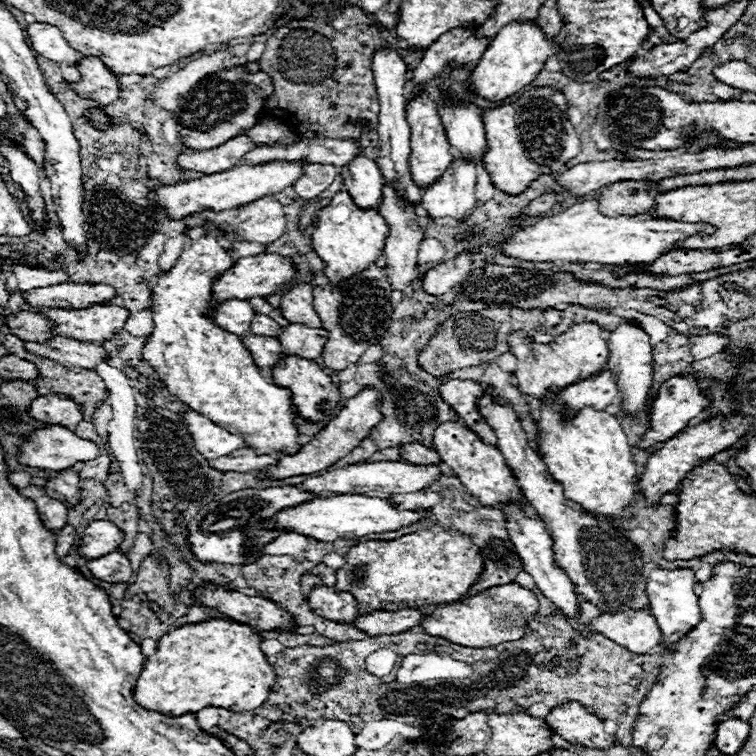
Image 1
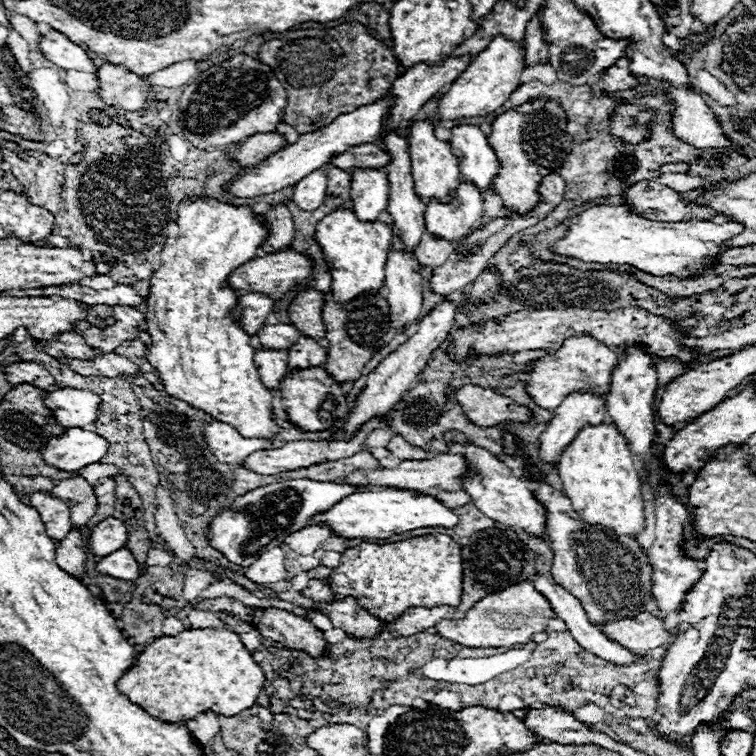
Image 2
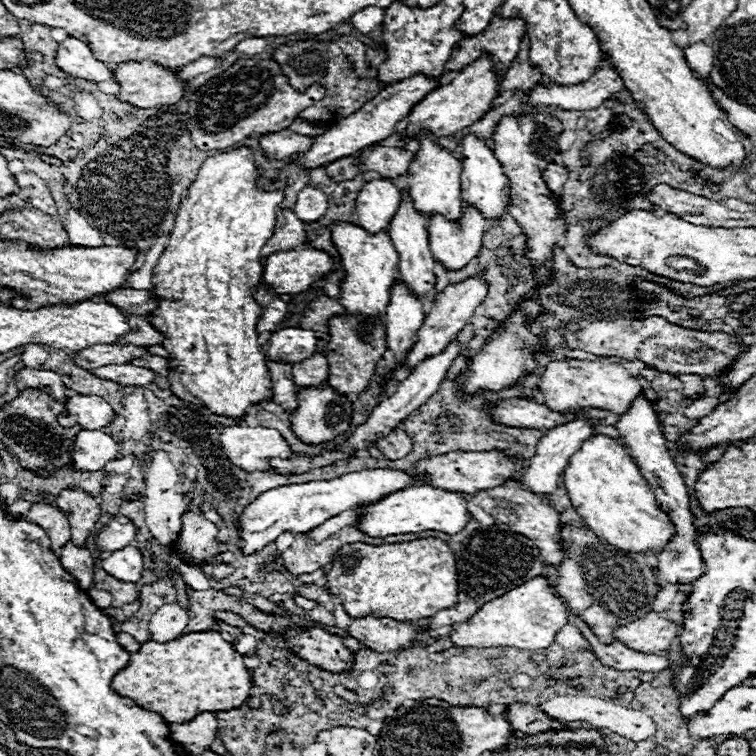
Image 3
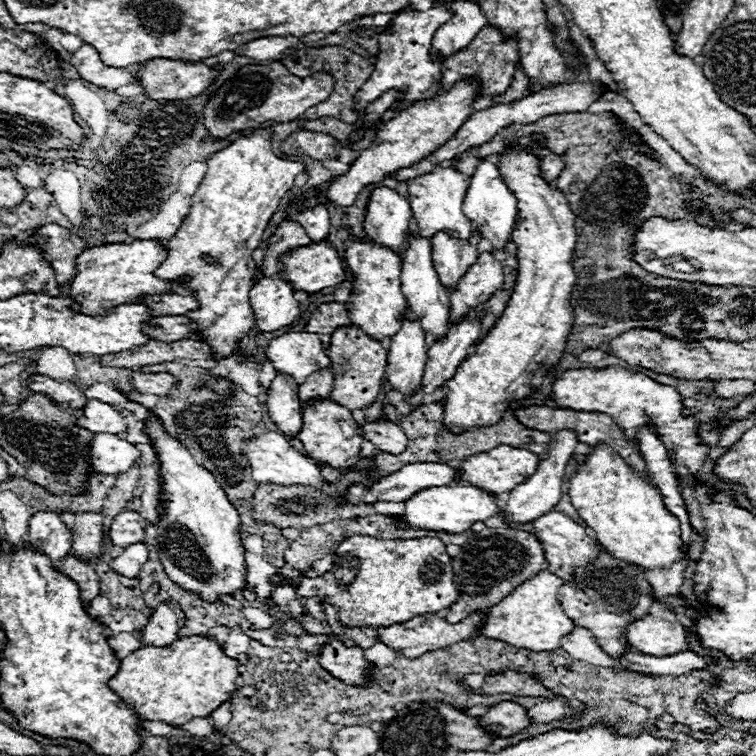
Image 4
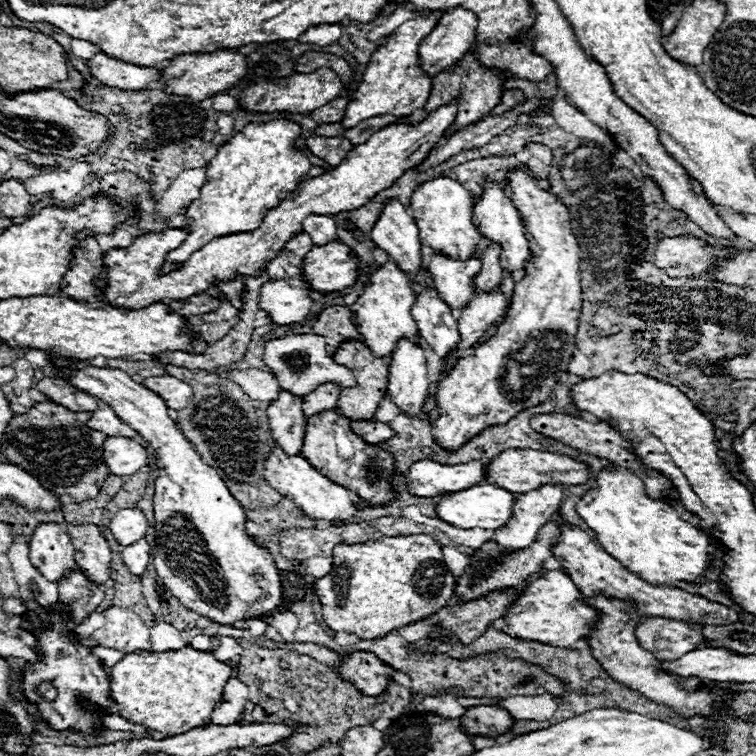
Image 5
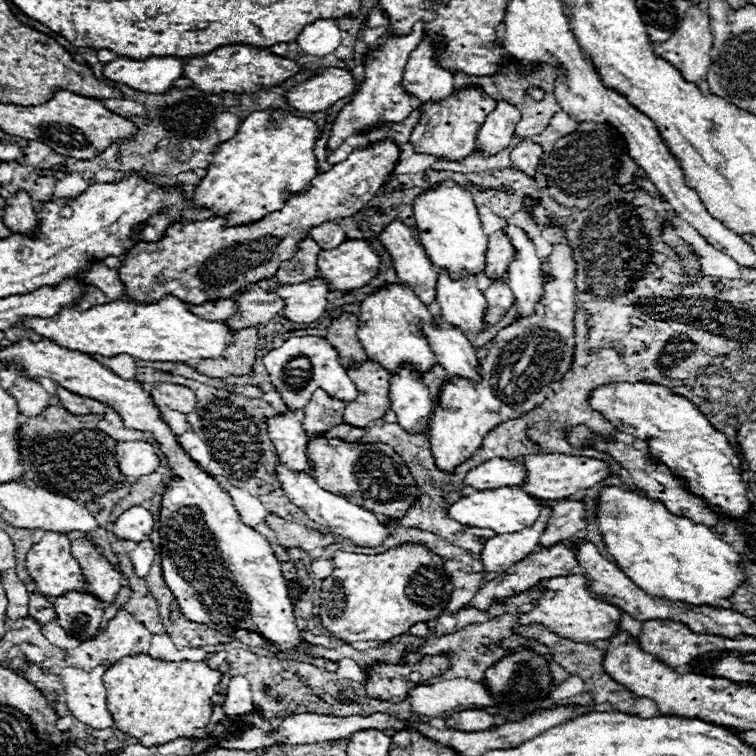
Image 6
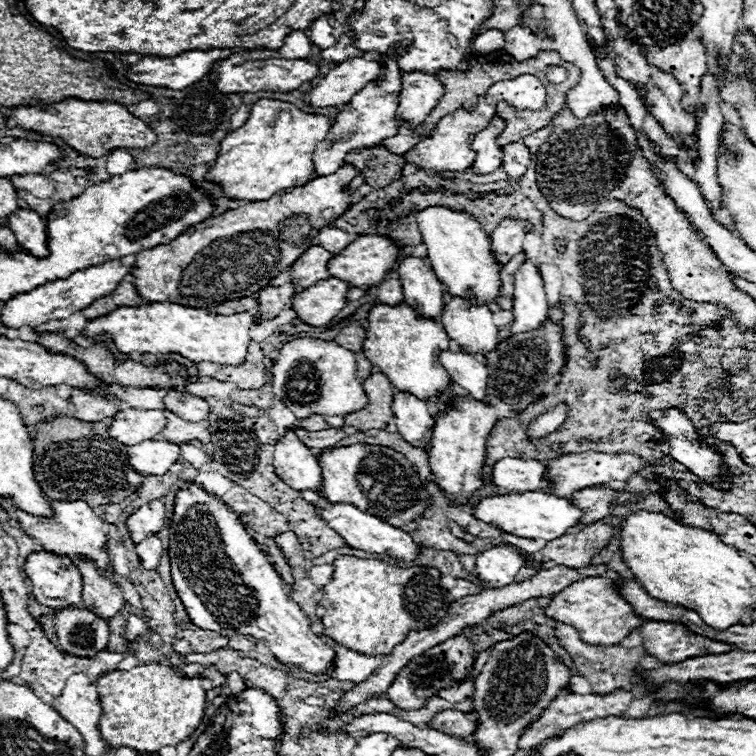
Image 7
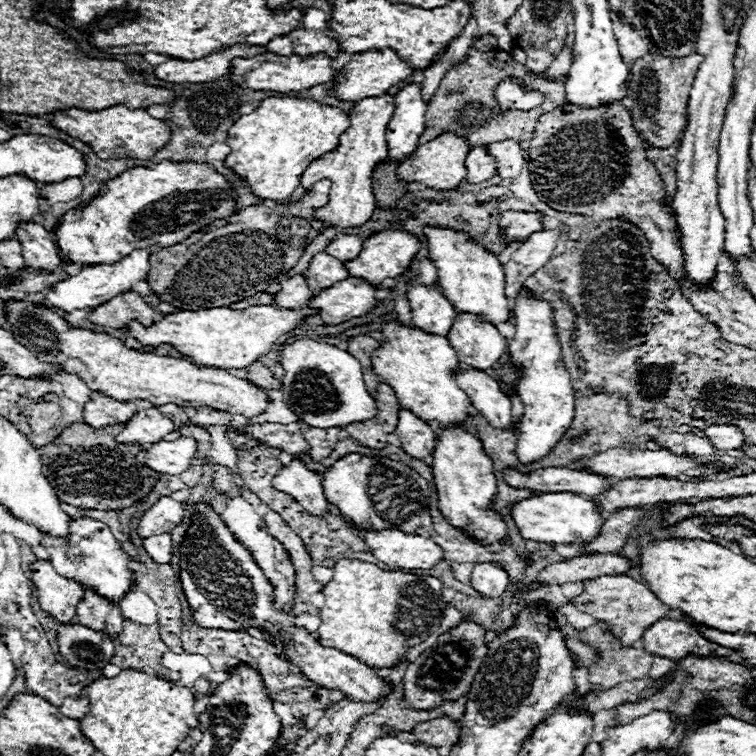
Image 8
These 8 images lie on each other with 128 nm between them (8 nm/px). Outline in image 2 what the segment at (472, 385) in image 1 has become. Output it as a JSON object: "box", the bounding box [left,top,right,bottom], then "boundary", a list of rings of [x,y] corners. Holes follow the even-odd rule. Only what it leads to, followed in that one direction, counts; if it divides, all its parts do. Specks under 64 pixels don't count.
{"box":[456,386,532,426],"boundary":[[[480,386],[460,388],[456,392],[456,400],[460,402],[464,414],[476,422],[476,426],[500,426],[506,422],[522,424],[532,418],[530,408]]]}

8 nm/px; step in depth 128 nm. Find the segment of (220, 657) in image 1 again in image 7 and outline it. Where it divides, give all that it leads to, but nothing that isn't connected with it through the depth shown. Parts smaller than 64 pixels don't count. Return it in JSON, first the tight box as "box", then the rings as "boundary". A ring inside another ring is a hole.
{"box":[96,664,206,754],"boundary":[[[140,664],[132,670],[114,670],[96,680],[96,692],[100,694],[100,704],[104,710],[98,722],[102,740],[112,748],[126,746],[144,754],[158,754],[160,748],[176,746],[186,740],[198,728],[206,704],[206,694],[200,678],[178,678],[176,670],[170,670],[164,664]]]}

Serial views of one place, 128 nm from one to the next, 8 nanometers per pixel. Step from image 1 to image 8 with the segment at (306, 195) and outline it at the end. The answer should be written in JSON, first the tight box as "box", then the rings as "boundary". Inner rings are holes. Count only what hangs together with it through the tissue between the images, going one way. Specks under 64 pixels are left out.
{"box":[326,234,362,262],"boundary":[[[348,234],[336,236],[326,246],[326,252],[332,254],[334,258],[340,258],[340,262],[350,262],[350,260],[358,258],[360,250],[362,250],[362,240],[358,236],[348,236]]]}

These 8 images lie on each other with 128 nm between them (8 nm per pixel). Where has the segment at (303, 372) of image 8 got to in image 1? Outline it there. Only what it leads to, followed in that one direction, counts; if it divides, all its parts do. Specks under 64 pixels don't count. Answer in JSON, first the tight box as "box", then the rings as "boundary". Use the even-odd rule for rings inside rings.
{"box":[250,314,282,338],"boundary":[[[256,314],[256,318],[252,320],[252,326],[250,326],[252,334],[270,336],[270,338],[278,338],[280,330],[282,330],[282,326],[278,322],[274,322],[270,316],[264,316],[264,314]]]}

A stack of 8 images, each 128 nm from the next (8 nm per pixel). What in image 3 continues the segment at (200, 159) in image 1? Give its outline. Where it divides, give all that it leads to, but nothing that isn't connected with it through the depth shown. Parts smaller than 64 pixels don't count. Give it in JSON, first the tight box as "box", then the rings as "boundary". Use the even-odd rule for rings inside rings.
{"box":[260,128,314,160],"boundary":[[[290,128],[274,132],[274,134],[260,136],[262,152],[268,154],[270,158],[276,158],[276,160],[286,160],[286,158],[290,158],[294,154],[306,152],[312,146],[312,142],[314,142],[312,136],[296,134]]]}

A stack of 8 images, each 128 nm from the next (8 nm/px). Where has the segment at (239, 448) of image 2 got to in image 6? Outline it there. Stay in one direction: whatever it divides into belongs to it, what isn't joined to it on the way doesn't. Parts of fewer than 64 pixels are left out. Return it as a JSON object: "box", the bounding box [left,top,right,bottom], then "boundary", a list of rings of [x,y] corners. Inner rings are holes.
{"box":[276,464,388,548],"boundary":[[[278,464],[276,466],[276,474],[280,478],[280,484],[282,484],[282,490],[284,494],[288,494],[288,498],[300,506],[314,522],[318,522],[320,526],[326,526],[332,534],[340,536],[340,538],[346,538],[350,540],[352,544],[356,546],[364,546],[364,548],[376,548],[376,546],[382,546],[384,540],[388,538],[388,528],[386,528],[386,522],[382,522],[376,514],[372,514],[370,510],[364,510],[362,506],[358,504],[352,504],[350,500],[346,500],[344,496],[336,496],[336,494],[330,494],[326,492],[324,488],[320,488],[316,484],[316,480],[308,474],[292,474],[286,466]]]}

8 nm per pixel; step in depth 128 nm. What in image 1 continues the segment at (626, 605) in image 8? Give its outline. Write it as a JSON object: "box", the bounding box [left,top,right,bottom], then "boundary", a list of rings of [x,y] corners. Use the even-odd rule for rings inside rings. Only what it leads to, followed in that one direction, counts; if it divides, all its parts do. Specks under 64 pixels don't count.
{"box":[422,582,538,648],"boundary":[[[512,582],[512,584],[504,584],[504,586],[492,586],[464,602],[440,606],[438,610],[434,610],[434,614],[430,618],[426,618],[422,622],[422,628],[430,636],[450,640],[460,646],[488,648],[488,646],[498,646],[502,642],[520,640],[526,634],[528,622],[536,616],[536,612],[538,612],[536,594],[528,588]]]}

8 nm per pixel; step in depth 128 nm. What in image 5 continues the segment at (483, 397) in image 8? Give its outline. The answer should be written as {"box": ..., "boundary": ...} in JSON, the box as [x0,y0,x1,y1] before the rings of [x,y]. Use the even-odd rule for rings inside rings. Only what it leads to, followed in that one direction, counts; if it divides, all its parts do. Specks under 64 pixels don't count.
{"box":[410,290,460,360],"boundary":[[[422,290],[416,296],[416,304],[410,310],[422,340],[444,360],[460,342],[458,320],[452,318],[452,310],[438,298],[436,290]]]}

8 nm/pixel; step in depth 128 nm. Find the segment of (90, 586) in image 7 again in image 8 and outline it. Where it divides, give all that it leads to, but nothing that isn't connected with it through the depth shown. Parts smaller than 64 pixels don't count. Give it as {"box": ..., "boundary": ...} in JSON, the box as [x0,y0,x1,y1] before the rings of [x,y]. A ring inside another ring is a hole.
{"box":[76,588,124,638],"boundary":[[[84,588],[84,598],[76,610],[76,620],[82,626],[104,632],[112,638],[116,638],[122,632],[122,622],[124,622],[120,606],[110,604],[106,598],[98,596],[90,588]]]}

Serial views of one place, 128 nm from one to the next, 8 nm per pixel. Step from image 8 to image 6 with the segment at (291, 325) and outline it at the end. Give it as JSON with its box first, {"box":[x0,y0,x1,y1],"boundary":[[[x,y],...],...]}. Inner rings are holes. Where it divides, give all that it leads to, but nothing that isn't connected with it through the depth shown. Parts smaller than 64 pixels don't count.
{"box":[26,296,234,362],"boundary":[[[166,296],[152,304],[136,304],[116,300],[110,304],[94,306],[78,312],[74,308],[62,308],[54,318],[26,318],[26,330],[36,330],[42,338],[52,338],[64,348],[80,350],[86,354],[118,356],[128,354],[138,360],[162,360],[162,362],[192,362],[204,358],[222,358],[228,344],[234,342],[234,332],[226,322],[204,320],[188,310],[186,302],[174,296]]]}

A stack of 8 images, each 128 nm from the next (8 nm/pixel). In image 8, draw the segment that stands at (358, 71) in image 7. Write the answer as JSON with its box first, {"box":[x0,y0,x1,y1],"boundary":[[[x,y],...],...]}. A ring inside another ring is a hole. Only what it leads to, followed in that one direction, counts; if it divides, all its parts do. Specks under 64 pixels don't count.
{"box":[332,48,416,100],"boundary":[[[382,48],[382,50],[374,50],[374,52],[358,52],[344,66],[342,76],[336,80],[336,86],[334,86],[332,94],[336,98],[344,98],[344,100],[360,100],[360,98],[368,98],[368,96],[380,96],[388,88],[396,86],[398,82],[408,80],[414,72],[416,72],[416,68],[410,66],[408,62],[404,62],[390,48]]]}

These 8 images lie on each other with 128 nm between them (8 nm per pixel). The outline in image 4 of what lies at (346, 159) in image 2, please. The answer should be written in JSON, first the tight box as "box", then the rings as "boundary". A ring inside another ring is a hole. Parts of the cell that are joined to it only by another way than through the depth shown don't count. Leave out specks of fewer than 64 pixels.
{"box":[392,80,602,180],"boundary":[[[594,80],[594,82],[572,82],[572,84],[562,84],[562,86],[554,86],[554,88],[544,88],[540,92],[532,92],[530,96],[526,96],[522,100],[516,100],[516,102],[510,102],[510,104],[500,104],[500,106],[492,106],[492,108],[486,108],[486,110],[478,110],[464,122],[464,126],[460,126],[460,130],[442,148],[438,148],[434,154],[430,154],[424,160],[420,160],[416,166],[402,168],[402,170],[398,170],[392,176],[398,178],[398,180],[412,180],[416,176],[428,174],[430,170],[434,170],[434,166],[438,166],[438,164],[442,164],[446,160],[452,160],[458,154],[462,154],[462,152],[466,152],[466,150],[470,150],[474,146],[486,144],[492,136],[496,136],[502,128],[506,128],[510,124],[532,124],[532,122],[536,122],[536,120],[540,120],[544,116],[550,116],[550,114],[584,112],[592,102],[596,102],[596,90],[602,90],[602,82],[600,80]]]}

